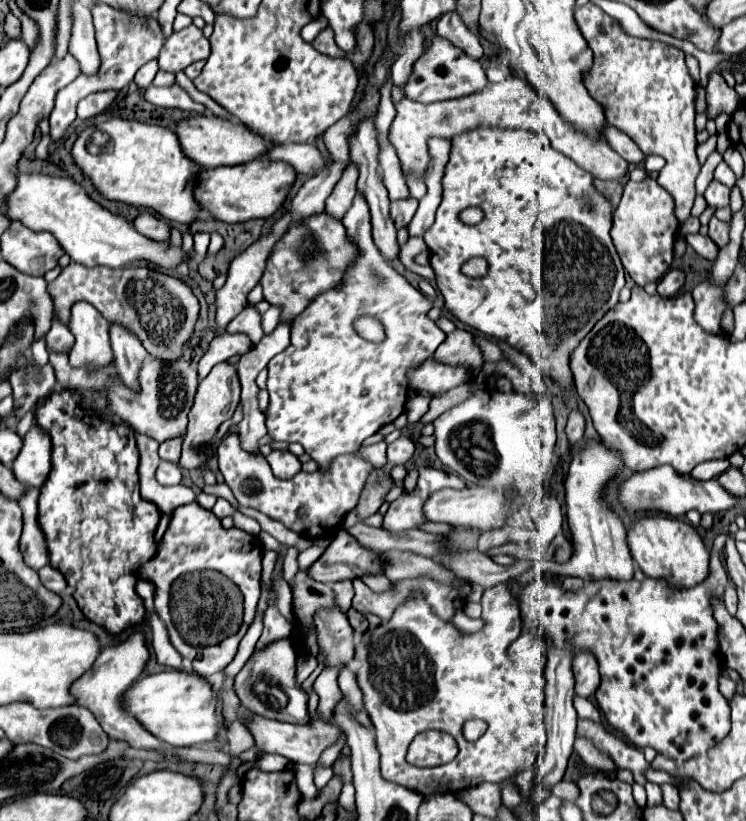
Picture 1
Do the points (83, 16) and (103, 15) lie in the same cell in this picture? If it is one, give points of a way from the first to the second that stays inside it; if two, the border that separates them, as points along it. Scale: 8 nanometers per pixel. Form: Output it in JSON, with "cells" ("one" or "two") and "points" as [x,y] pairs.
{"cells":"two","points":[[81,72],[84,73],[84,75],[88,76],[96,75],[101,65],[100,54],[95,40],[95,29],[93,26],[93,17],[90,5]]}

